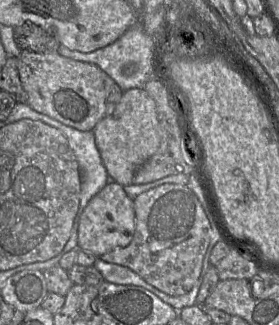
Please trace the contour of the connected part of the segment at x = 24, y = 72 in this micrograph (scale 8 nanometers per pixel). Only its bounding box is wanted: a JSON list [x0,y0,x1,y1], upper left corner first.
[18,50,123,131]

